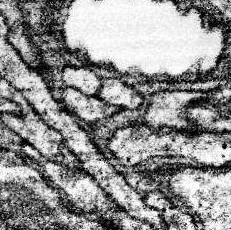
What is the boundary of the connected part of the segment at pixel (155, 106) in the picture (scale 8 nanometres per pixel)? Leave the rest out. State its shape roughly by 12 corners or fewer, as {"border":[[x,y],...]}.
{"border":[[157,91],[141,123],[183,129],[201,91]]}

